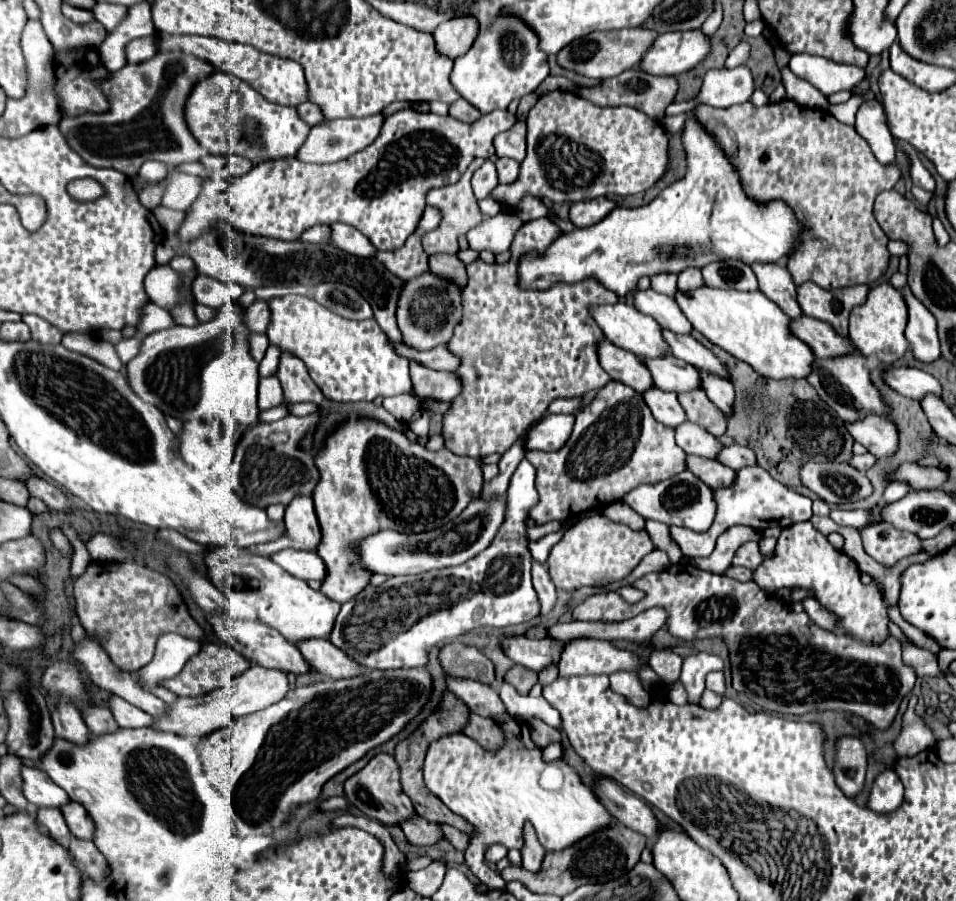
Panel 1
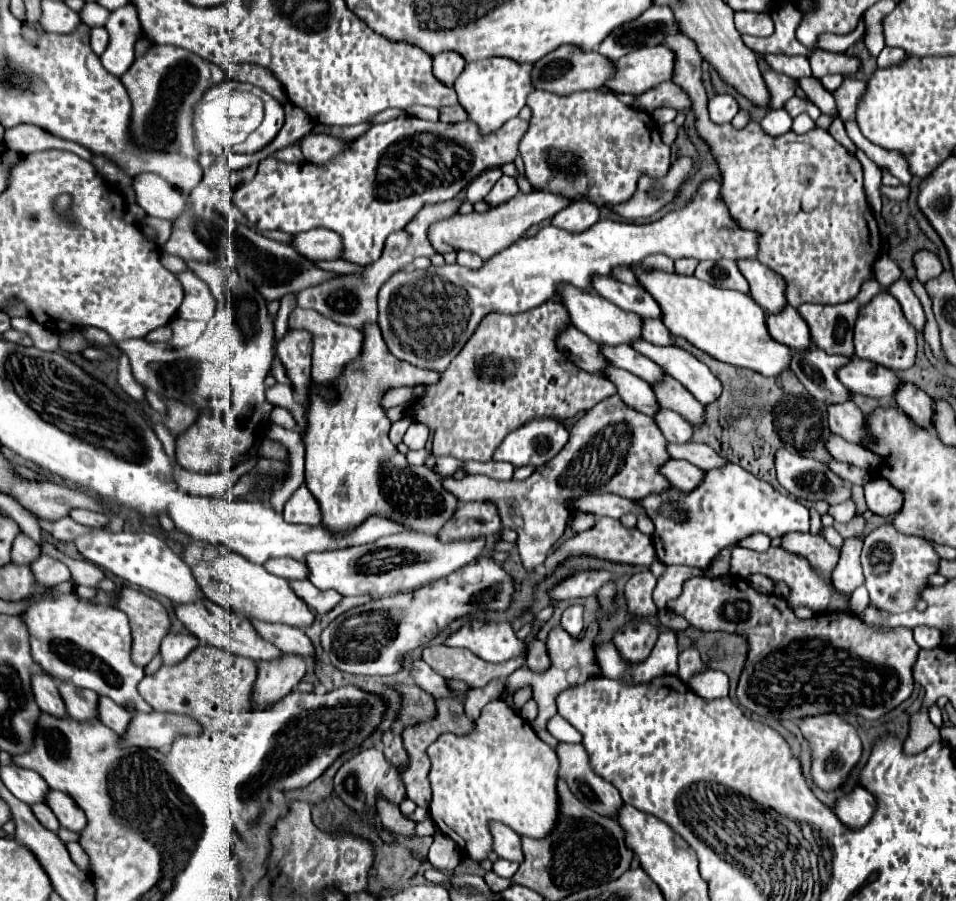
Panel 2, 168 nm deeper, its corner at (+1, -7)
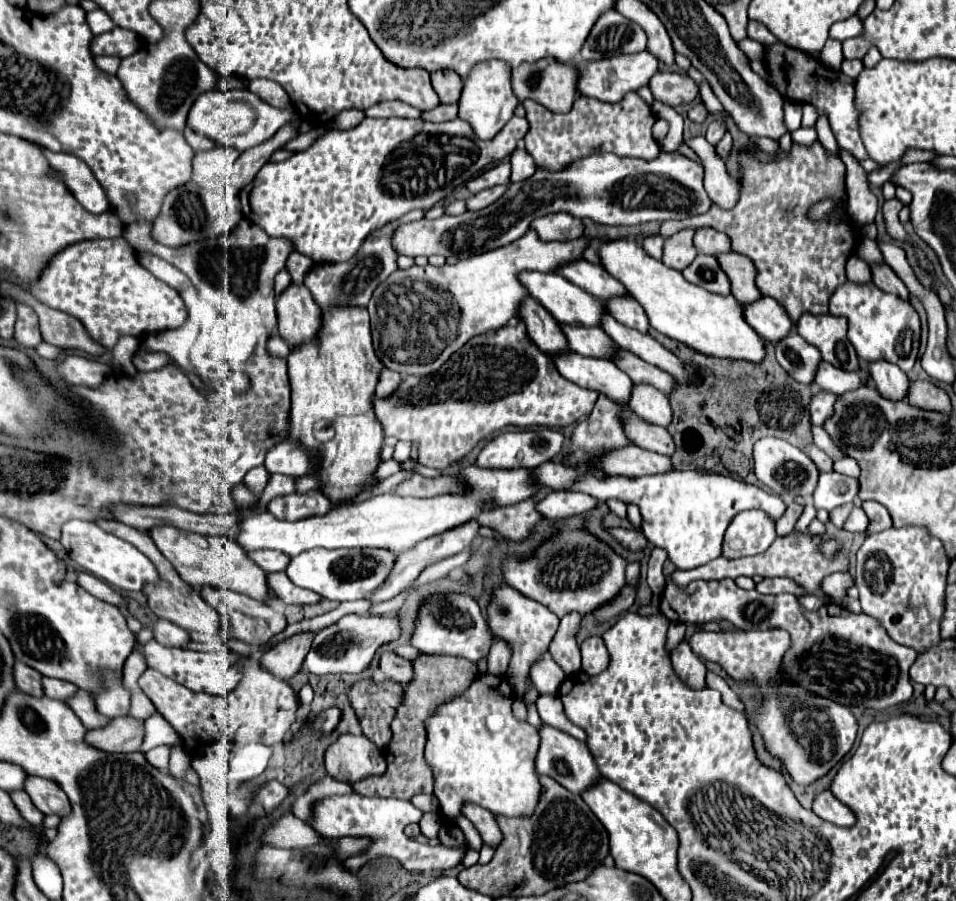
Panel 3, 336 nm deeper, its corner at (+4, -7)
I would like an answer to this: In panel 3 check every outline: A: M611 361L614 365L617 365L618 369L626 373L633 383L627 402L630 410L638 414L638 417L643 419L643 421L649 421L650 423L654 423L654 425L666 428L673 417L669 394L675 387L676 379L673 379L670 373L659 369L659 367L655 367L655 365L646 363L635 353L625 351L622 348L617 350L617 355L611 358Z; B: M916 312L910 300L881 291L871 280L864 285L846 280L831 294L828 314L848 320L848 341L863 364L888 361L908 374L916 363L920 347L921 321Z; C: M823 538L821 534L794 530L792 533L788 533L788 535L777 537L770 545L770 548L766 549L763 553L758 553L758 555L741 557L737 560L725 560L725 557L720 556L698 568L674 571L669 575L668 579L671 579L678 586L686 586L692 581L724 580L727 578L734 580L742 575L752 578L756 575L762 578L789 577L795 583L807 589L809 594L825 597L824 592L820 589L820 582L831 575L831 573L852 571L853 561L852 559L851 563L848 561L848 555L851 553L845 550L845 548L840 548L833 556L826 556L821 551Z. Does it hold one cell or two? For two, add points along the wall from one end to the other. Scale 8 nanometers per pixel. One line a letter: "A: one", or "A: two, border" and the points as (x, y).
A: two, border (633, 384), (649, 383), (662, 390), (668, 396)
B: one
C: one

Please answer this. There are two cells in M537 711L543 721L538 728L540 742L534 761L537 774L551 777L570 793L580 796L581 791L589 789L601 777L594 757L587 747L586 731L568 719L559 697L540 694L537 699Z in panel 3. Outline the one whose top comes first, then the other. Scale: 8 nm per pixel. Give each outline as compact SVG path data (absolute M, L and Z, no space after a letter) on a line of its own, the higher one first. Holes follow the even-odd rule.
M540 694L537 699L537 711L543 723L564 731L580 742L587 743L586 731L568 719L559 697Z
M543 722L538 728L538 733L540 742L534 761L537 774L551 777L558 784L568 789L570 793L578 796L580 796L581 791L589 789L601 777L587 743L580 742L564 731L555 729Z

